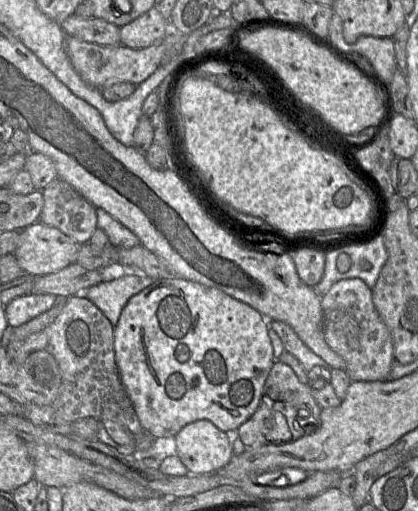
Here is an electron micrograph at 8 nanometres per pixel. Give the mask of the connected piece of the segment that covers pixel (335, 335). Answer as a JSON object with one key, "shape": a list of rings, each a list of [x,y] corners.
{"shape":[[[342,279],[321,297],[324,338],[345,361],[351,381],[385,381],[394,362],[392,336],[377,312],[370,289],[361,279]]]}

